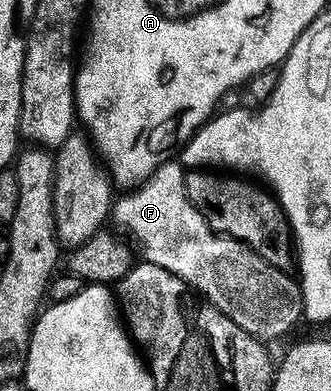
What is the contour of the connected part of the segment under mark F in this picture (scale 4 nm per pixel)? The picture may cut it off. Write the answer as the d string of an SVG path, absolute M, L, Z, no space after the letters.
M182 161L163 162L144 182L120 193L123 195L114 199L110 221L116 222L121 229L128 230L139 241L139 250L143 253L142 261L157 264L165 268L165 272L186 282L196 295L202 296L222 314L232 318L245 332L260 340L279 338L282 334L289 333L303 318L303 294L299 291L298 281L292 275L290 278L287 270L279 270L266 262L260 254L253 252L243 242L211 230L201 212L193 208L185 192L184 173Z

